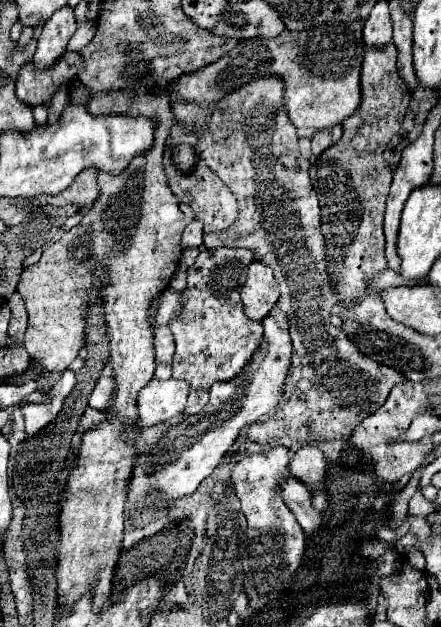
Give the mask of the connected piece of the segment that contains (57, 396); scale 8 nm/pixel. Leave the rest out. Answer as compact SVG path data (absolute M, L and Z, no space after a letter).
M64 370L60 380L50 388L50 392L46 394L46 402L42 404L24 404L22 406L22 414L26 420L26 432L28 434L36 434L40 432L44 426L48 426L60 412L62 402L66 396L72 394L74 388L74 372L72 370Z

